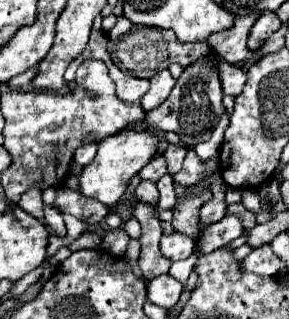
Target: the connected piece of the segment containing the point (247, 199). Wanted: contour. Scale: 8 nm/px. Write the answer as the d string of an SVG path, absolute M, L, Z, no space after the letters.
M243 189L243 191L241 191L241 203L243 203L247 209L251 209L253 213L259 211L259 195L257 195L255 191L251 191L251 189Z

